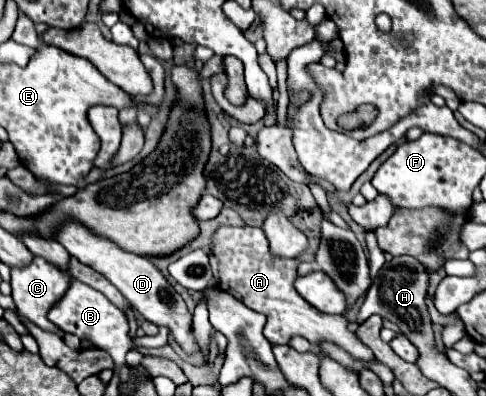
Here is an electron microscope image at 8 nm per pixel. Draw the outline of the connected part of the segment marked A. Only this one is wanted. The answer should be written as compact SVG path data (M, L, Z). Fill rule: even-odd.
M219 227L213 235L209 249L211 269L217 287L233 293L249 309L263 313L267 317L263 335L271 343L289 343L291 337L301 335L317 347L323 341L335 343L345 349L359 363L373 363L375 355L357 339L357 333L349 329L345 315L327 315L313 305L309 305L293 287L297 279L297 261L295 259L277 259L269 253L269 241L259 227Z

